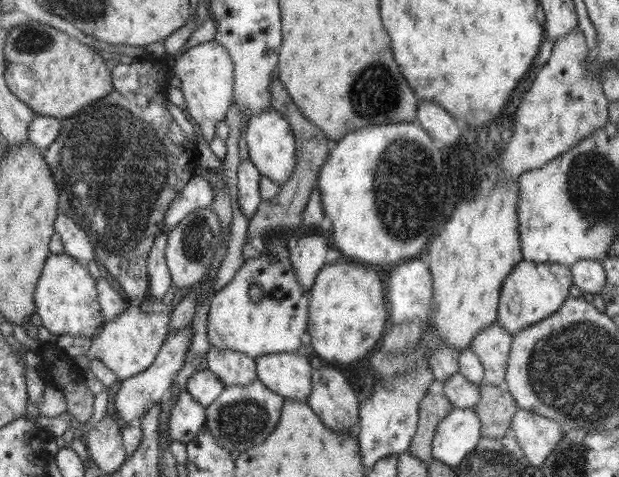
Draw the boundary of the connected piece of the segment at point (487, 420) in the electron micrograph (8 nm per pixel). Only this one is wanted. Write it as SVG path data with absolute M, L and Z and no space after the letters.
M484 382L479 385L480 398L473 410L481 420L480 432L482 436L500 439L511 427L514 414L518 410L517 403L505 386Z

